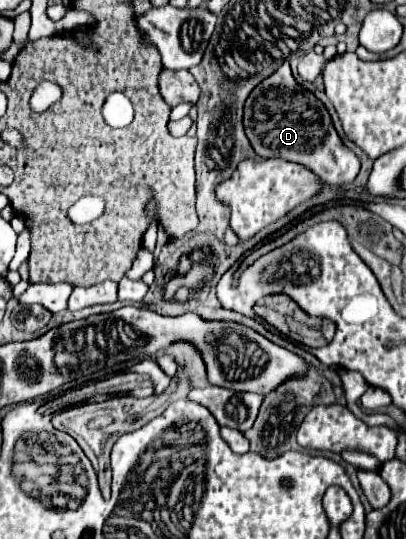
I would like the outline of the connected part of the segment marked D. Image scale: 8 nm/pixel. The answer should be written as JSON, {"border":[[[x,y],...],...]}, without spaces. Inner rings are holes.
{"border":[[[288,62],[258,84],[248,96],[244,128],[258,156],[284,158],[288,162],[302,164],[326,184],[350,184],[360,172],[360,158],[342,144],[326,106],[294,80]]]}

